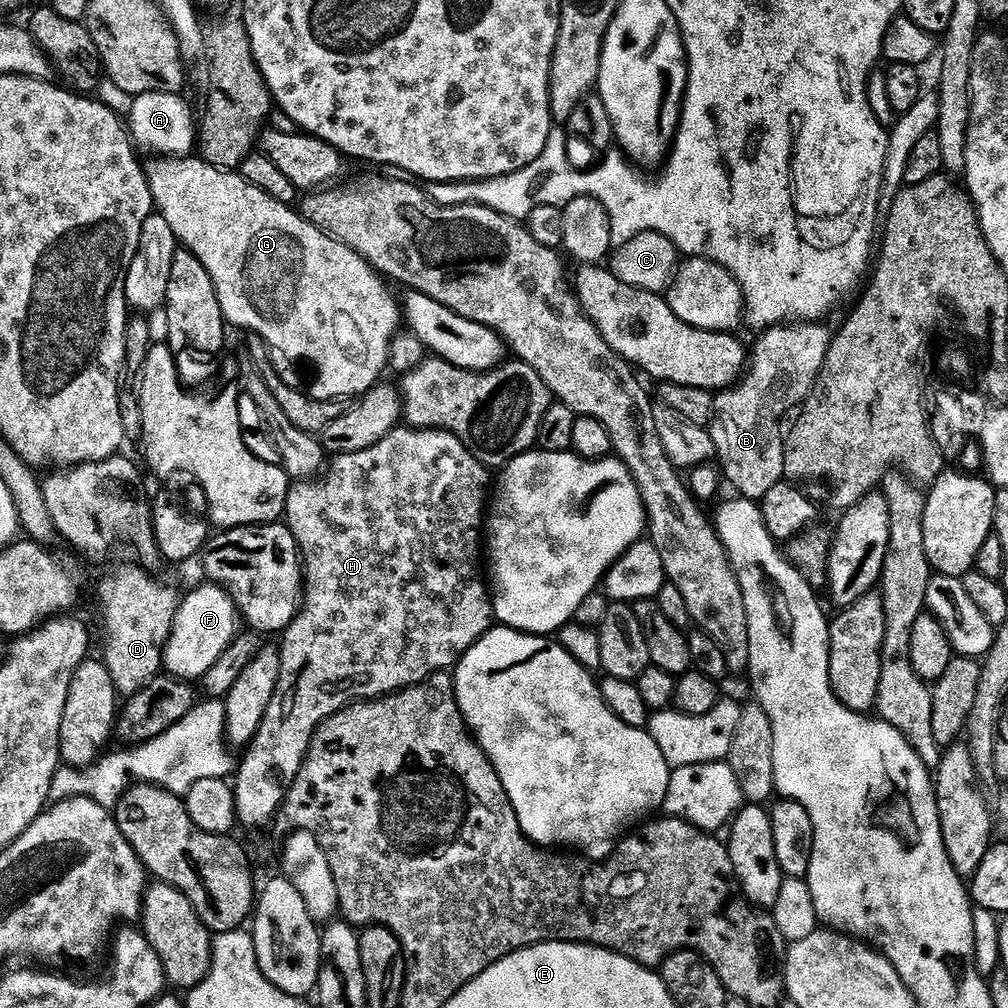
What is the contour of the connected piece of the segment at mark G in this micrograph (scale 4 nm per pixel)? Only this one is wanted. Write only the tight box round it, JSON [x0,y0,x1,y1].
[147,158,402,400]

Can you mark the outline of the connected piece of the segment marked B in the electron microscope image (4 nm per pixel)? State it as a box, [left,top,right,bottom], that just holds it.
[710,322,833,502]

